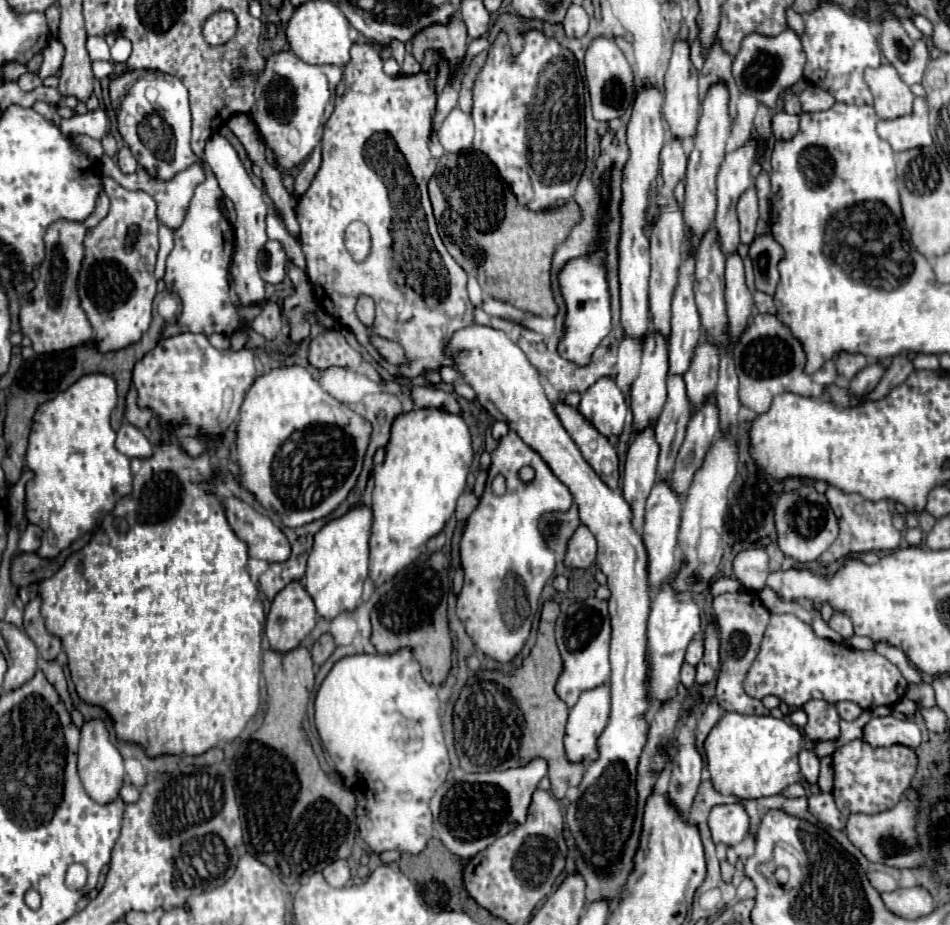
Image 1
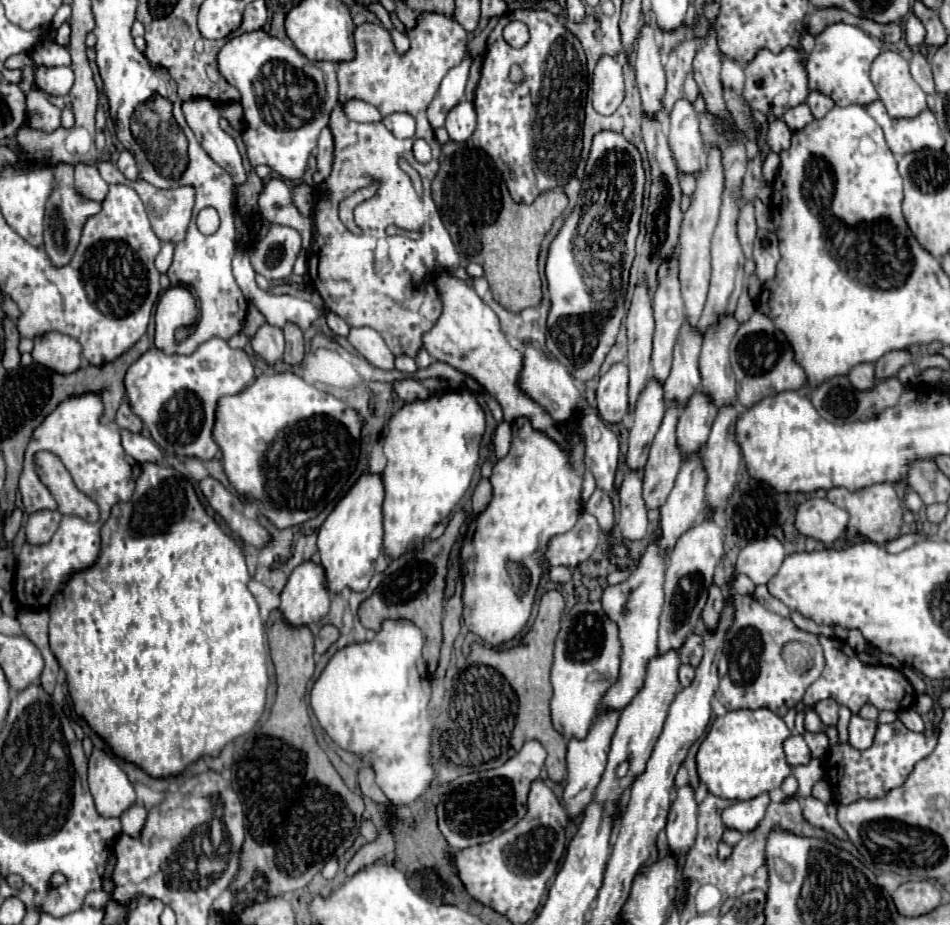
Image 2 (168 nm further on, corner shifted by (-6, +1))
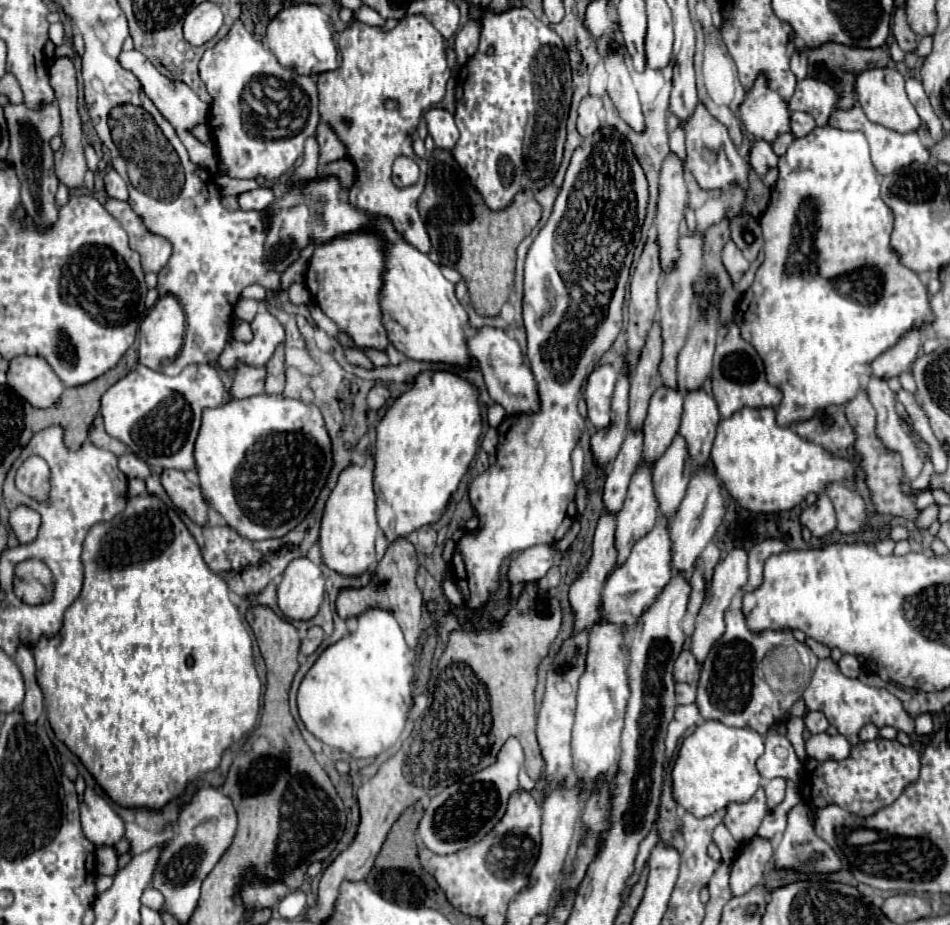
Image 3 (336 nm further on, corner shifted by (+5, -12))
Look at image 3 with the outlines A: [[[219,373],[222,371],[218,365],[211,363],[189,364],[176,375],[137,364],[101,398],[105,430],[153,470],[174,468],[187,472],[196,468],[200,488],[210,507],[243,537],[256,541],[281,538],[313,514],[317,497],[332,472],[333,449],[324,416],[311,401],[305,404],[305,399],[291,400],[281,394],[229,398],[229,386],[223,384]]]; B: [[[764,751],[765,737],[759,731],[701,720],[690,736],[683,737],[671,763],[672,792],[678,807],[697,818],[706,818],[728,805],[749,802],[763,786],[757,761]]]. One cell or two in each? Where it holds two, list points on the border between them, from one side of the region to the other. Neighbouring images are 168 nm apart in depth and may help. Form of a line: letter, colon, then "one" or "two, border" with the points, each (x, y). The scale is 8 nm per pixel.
A: two, border (228, 398), (220, 405), (206, 407), (201, 413), (201, 421), (193, 449), (196, 467)
B: one

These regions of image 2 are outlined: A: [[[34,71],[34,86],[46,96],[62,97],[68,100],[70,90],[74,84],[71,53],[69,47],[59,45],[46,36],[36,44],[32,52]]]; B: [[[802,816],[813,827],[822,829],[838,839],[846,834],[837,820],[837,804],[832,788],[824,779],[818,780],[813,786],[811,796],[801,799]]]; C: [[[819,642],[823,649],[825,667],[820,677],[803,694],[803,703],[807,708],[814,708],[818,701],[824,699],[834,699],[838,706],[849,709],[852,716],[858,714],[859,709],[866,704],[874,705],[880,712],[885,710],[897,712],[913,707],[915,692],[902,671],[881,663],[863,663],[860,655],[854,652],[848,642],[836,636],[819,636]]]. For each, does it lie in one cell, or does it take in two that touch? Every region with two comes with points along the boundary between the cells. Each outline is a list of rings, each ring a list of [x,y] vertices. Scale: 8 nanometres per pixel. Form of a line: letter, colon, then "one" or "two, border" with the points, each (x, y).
A: two, border (35, 64), (52, 65), (69, 66)
B: two, border (811, 796), (813, 795), (823, 801), (834, 802)
C: one

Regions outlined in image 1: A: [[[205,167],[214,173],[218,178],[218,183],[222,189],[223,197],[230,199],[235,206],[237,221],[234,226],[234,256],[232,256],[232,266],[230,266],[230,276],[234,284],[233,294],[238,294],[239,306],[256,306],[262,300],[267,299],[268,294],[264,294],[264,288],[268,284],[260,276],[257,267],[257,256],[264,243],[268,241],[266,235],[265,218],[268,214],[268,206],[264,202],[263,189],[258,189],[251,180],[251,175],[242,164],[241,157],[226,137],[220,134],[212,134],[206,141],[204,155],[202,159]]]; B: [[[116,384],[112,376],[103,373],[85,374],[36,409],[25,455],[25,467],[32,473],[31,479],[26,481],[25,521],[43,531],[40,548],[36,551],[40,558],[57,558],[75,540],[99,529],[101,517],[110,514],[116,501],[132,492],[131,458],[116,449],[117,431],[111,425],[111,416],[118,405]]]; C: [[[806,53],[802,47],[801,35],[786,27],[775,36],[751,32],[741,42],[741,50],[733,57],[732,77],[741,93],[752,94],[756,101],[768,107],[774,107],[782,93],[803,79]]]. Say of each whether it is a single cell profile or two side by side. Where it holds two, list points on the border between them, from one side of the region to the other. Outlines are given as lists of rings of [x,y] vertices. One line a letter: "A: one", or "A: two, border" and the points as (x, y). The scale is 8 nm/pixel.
A: one
B: one
C: one

